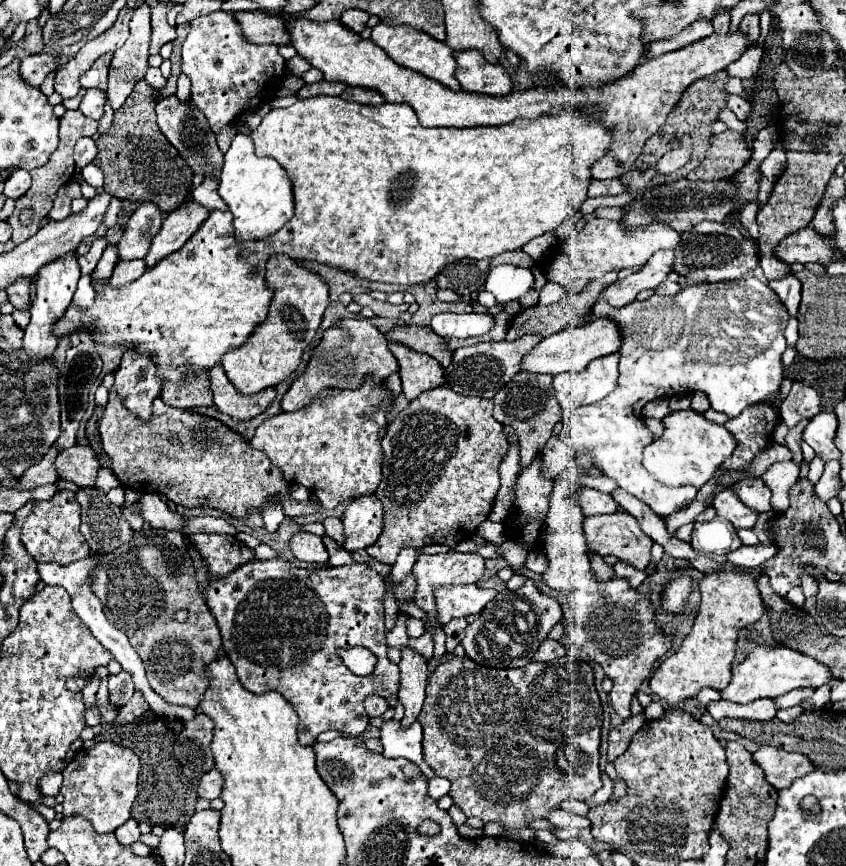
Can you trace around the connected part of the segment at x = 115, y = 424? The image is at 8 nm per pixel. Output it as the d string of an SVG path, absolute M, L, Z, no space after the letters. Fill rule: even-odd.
M110 388L110 400L98 430L102 448L112 458L112 470L122 486L140 494L164 494L168 500L186 508L220 508L234 518L246 518L250 508L260 512L268 500L282 502L284 514L290 518L316 514L320 510L318 502L296 502L292 498L292 486L284 480L280 468L262 452L250 448L240 434L222 422L196 412L178 412L178 408L164 404L160 398L154 400L152 408L152 420L140 424L140 420L120 404L114 388Z

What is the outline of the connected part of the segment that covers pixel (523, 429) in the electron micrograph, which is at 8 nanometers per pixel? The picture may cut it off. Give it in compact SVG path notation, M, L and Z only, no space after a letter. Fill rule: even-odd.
M518 372L512 382L508 382L502 390L494 396L494 418L510 426L518 438L520 438L520 472L526 468L536 454L544 448L548 438L552 436L552 428L556 422L562 420L560 404L556 400L554 388L552 388L552 376L548 374L534 374L534 372Z

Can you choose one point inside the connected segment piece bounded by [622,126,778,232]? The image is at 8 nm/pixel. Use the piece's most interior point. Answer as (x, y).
(681, 204)

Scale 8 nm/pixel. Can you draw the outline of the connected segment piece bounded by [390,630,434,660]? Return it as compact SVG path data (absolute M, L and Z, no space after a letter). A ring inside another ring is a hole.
M426 630L420 638L402 638L402 640L390 640L390 646L394 648L412 648L414 652L418 652L420 656L424 656L426 660L432 658L432 648L434 648L434 642L432 642L432 632Z

